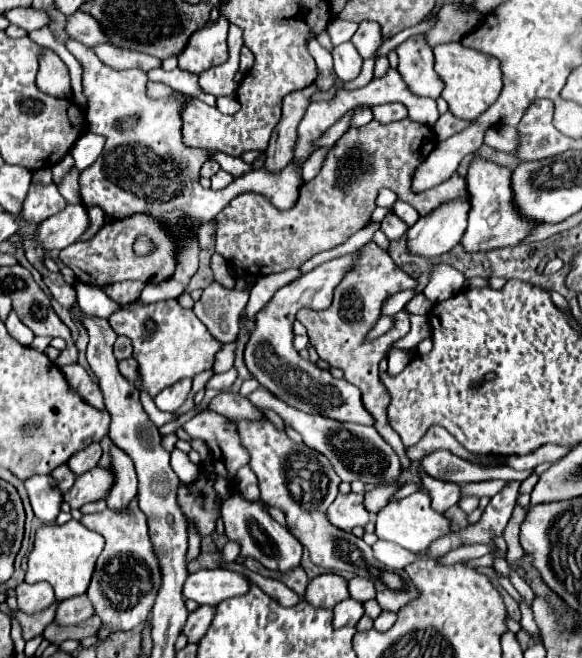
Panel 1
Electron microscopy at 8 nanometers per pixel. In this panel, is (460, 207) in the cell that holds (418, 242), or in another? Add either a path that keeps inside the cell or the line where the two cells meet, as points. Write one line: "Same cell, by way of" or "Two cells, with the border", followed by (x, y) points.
Same cell, by way of (436, 220)

